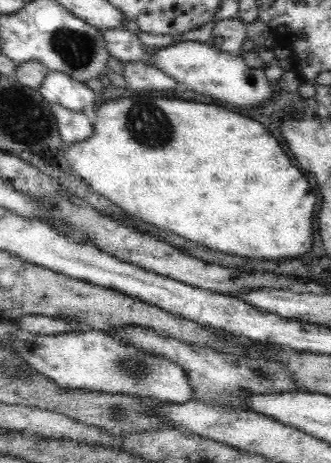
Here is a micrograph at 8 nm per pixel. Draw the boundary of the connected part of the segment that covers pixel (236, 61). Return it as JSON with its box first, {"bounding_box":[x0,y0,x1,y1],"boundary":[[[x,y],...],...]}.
{"bounding_box":[148,42,274,108],"boundary":[[[176,42],[172,46],[160,50],[148,50],[154,56],[154,68],[160,68],[168,76],[172,76],[178,84],[188,90],[212,96],[216,100],[240,106],[240,108],[258,108],[270,102],[274,88],[266,80],[266,70],[250,68],[242,56],[234,56],[230,52],[220,52],[212,48],[208,42]]]}

